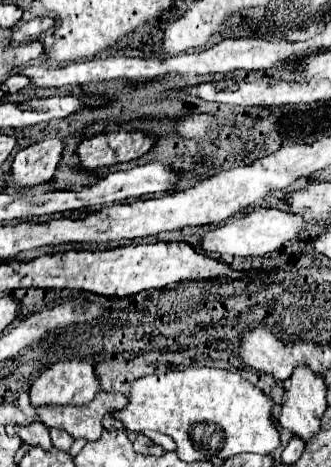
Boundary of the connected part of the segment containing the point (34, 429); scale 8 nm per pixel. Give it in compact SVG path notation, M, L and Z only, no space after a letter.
M35 421L35 423L31 423L31 425L19 427L19 429L17 429L17 437L19 437L23 443L31 445L31 447L41 447L41 449L45 449L45 451L53 449L51 439L49 439L49 429L47 429L41 421Z

